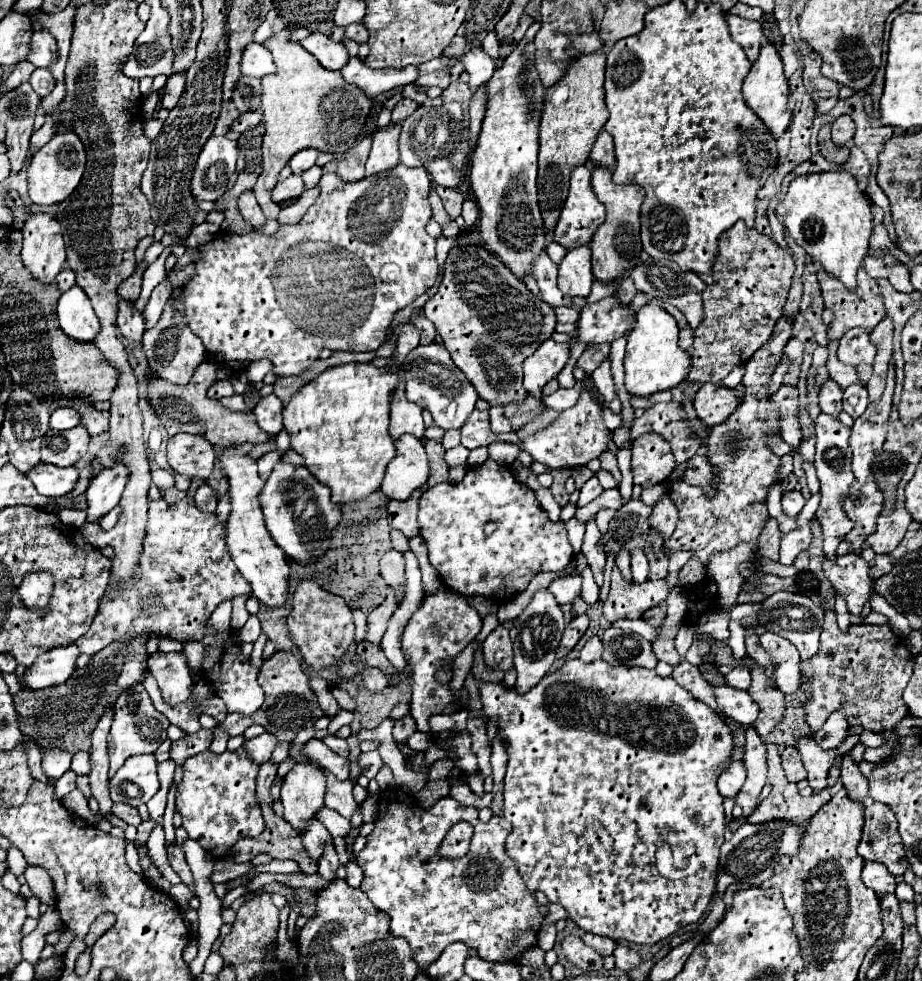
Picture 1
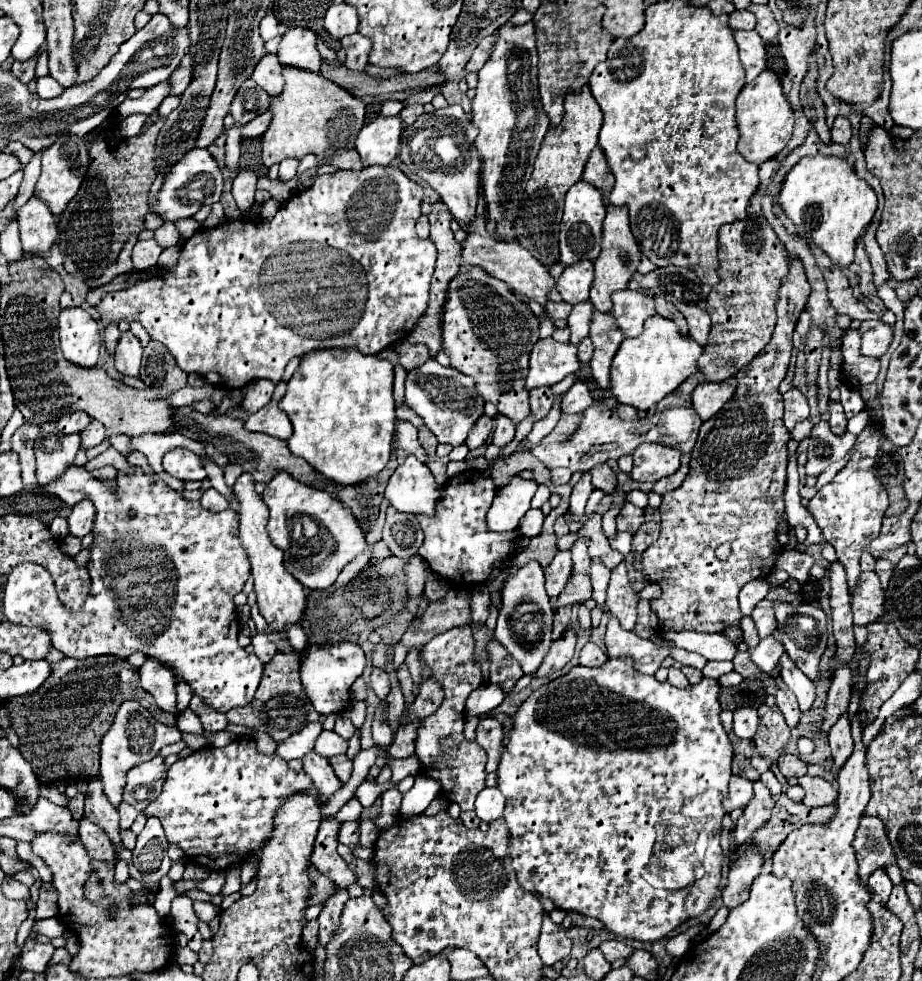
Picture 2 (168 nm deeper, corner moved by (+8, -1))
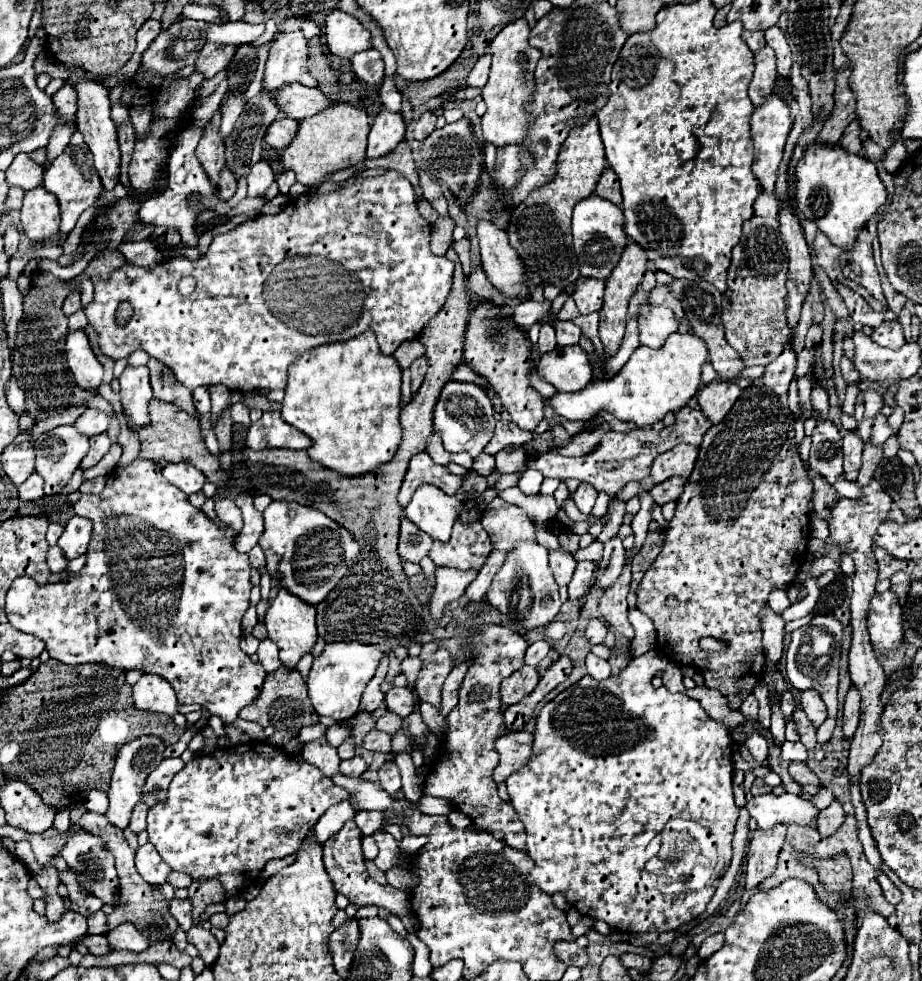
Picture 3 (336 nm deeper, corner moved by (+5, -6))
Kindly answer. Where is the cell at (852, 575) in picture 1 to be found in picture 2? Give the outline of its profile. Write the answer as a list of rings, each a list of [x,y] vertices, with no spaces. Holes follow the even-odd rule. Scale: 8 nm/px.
[[[874,571],[862,573],[852,593],[852,613],[856,625],[870,625],[884,617],[884,589]]]

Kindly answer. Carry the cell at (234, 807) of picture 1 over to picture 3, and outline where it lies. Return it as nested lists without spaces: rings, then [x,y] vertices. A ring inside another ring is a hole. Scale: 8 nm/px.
[[[253,740],[199,754],[185,764],[185,768],[173,776],[165,802],[149,808],[147,832],[149,842],[155,844],[157,852],[173,870],[187,872],[191,878],[201,880],[219,878],[227,896],[231,896],[253,884],[267,860],[293,854],[319,816],[329,806],[347,798],[349,794],[343,788],[335,786],[327,776],[321,776],[311,764],[291,756],[287,758],[283,750]]]

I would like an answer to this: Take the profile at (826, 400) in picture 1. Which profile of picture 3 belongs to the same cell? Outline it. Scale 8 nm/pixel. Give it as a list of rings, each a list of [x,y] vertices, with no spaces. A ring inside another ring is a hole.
[[[847,430],[843,434],[843,468],[847,480],[857,480],[857,472],[861,468],[861,452],[863,452],[861,438],[857,436],[855,430]]]

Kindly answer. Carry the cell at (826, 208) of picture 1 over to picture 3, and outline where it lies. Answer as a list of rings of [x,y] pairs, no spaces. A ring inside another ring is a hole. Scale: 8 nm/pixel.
[[[809,146],[795,168],[795,208],[801,218],[815,220],[819,230],[843,250],[851,250],[859,230],[887,202],[887,190],[873,162],[847,154],[839,146]]]

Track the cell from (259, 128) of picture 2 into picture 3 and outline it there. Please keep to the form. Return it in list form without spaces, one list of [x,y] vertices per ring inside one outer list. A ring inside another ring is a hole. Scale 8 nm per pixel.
[[[277,118],[265,132],[265,144],[275,148],[275,150],[281,150],[285,148],[285,144],[289,144],[289,140],[293,140],[293,132],[297,130],[297,120],[293,118]]]

